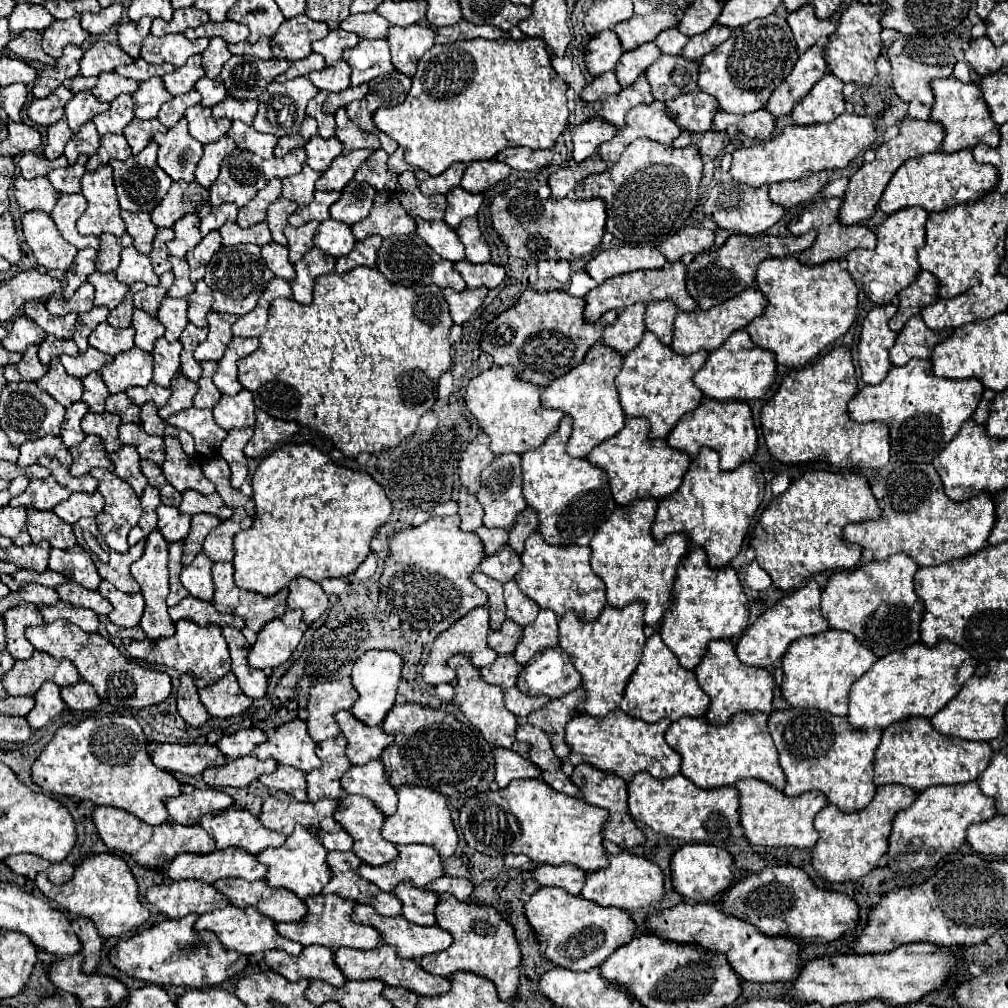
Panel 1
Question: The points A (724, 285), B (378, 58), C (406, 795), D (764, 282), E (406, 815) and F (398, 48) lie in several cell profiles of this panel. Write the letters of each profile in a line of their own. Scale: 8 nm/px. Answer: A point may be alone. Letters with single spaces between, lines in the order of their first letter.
A
B
C E
D
F

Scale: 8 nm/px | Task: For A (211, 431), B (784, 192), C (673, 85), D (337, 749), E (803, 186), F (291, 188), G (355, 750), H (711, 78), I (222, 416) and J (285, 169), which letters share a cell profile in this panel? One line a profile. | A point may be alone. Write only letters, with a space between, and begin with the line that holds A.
A
B E
C
D
F
G
H
I
J

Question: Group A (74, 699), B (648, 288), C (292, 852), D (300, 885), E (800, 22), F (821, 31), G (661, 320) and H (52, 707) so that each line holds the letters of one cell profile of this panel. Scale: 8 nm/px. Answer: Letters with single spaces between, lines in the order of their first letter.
A
B
C D
E F
G
H

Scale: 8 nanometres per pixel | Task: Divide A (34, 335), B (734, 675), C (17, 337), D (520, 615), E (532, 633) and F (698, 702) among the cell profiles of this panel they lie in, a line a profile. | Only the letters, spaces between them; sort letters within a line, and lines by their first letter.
A C
B
D
E
F

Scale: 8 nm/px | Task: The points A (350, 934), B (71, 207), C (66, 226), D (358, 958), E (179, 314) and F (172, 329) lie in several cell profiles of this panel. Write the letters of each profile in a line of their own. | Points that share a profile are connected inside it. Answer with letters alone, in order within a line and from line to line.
A
B C
D
E F

